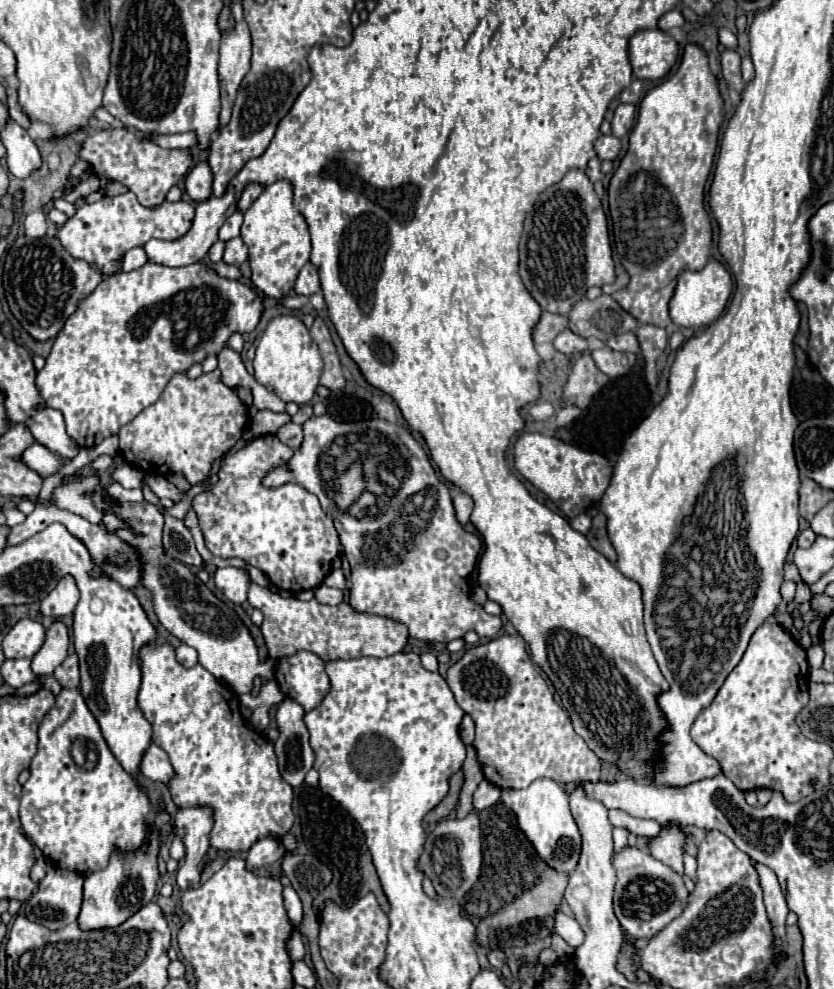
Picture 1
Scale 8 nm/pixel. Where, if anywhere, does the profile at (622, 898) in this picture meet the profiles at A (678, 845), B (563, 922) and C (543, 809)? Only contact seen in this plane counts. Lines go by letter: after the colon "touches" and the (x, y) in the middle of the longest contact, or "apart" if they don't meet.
A: touches (662, 861)
B: apart
C: apart

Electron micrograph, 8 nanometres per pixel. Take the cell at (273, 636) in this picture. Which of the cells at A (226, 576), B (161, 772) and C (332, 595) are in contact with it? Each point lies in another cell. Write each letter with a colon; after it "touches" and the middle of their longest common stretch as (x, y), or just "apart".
A: touches (248, 591)
B: apart
C: touches (328, 604)

